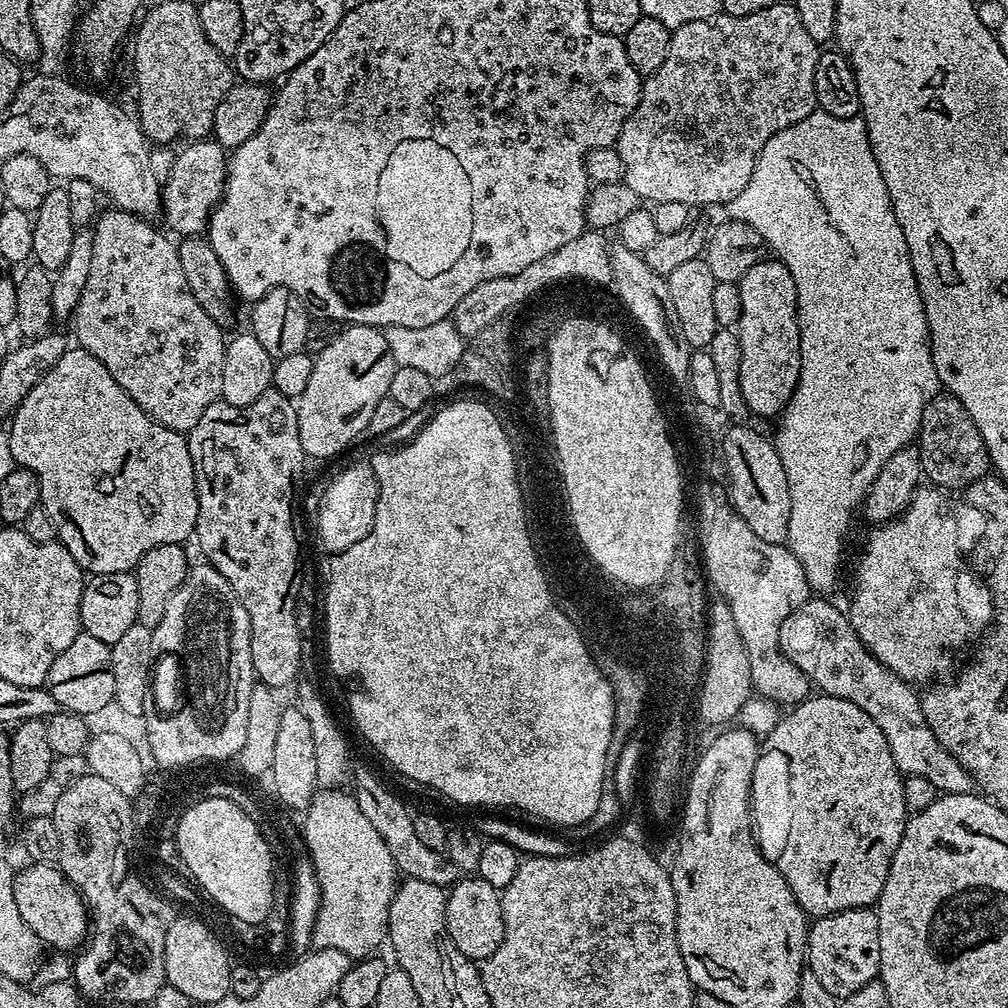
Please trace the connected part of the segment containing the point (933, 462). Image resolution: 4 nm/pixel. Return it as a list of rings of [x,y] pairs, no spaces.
[[[947,390],[933,396],[931,402],[924,407],[918,433],[918,451],[921,473],[926,477],[929,485],[940,490],[945,490],[944,488],[966,489],[976,480],[983,480],[990,472],[988,450],[984,447],[984,440],[976,428],[974,418],[970,418],[966,406],[962,406],[962,402],[958,402],[958,398]]]

